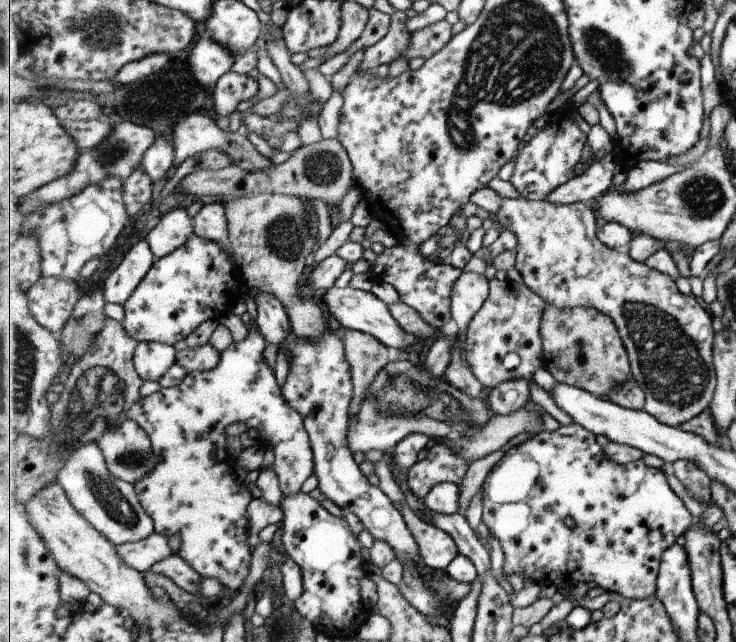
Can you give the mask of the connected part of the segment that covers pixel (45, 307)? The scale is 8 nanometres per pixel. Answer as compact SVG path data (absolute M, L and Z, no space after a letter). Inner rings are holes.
M41 277L28 289L30 312L45 328L62 332L78 304L78 282L59 277Z

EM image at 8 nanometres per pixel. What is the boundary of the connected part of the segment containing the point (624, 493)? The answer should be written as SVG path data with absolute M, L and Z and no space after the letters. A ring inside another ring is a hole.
M573 422L568 426L562 426L555 432L543 431L539 434L531 436L529 440L511 448L505 454L499 464L488 475L487 485L482 489L484 502L484 524L489 528L493 537L496 537L504 552L503 574L505 577L521 576L524 581L533 580L540 585L553 584L558 588L574 588L579 582L595 582L597 586L602 587L605 591L617 592L625 599L629 600L645 600L655 596L658 591L658 574L660 572L660 564L662 556L666 550L669 550L679 538L683 538L685 532L691 528L695 517L687 506L683 504L683 500L671 490L669 482L667 482L667 473L647 466L643 459L635 460L625 465L617 464L614 460L609 460L605 456L605 450L601 444L597 442L597 436L594 432L589 432L587 428ZM567 518L574 520L573 526L569 527L565 524Z

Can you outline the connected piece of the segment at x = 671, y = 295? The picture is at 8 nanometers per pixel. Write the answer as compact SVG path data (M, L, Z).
M503 198L501 210L494 216L503 229L509 228L518 236L516 270L535 294L555 308L597 308L611 316L630 353L632 374L646 393L646 407L663 424L680 428L710 408L718 388L718 373L714 365L716 330L709 308L699 304L699 299L679 290L675 279L649 264L633 260L627 249L609 248L599 240L598 218L590 203L562 205L549 201Z

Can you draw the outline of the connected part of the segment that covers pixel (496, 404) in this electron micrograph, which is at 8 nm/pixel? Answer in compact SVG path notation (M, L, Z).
M529 379L509 380L496 386L487 397L495 415L507 415L523 408L527 401L531 401Z

